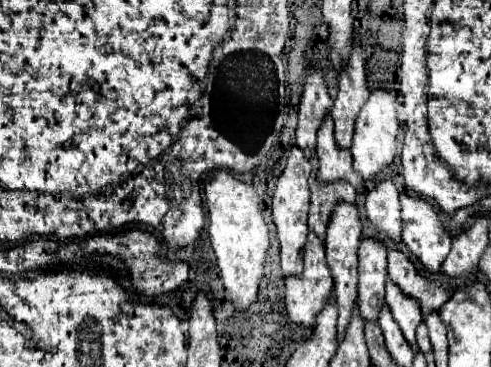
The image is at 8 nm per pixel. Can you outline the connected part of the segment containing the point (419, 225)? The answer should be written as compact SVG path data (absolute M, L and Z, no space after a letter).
M403 191L401 193L401 217L403 217L403 233L401 233L403 243L423 263L423 267L429 273L437 273L441 269L441 263L451 251L451 235L443 227L443 221L439 219L437 209L429 201Z

